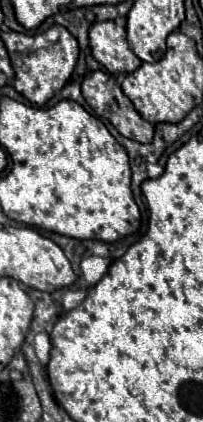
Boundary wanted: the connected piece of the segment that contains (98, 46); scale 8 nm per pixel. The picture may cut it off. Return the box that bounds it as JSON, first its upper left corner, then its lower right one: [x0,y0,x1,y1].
[90,21,142,73]

